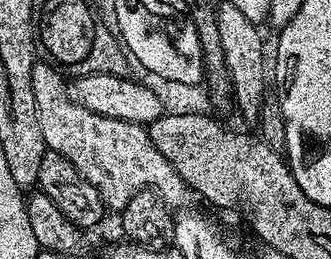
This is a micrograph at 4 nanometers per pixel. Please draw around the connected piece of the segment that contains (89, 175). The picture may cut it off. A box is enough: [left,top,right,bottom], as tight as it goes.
[31,61,189,212]

